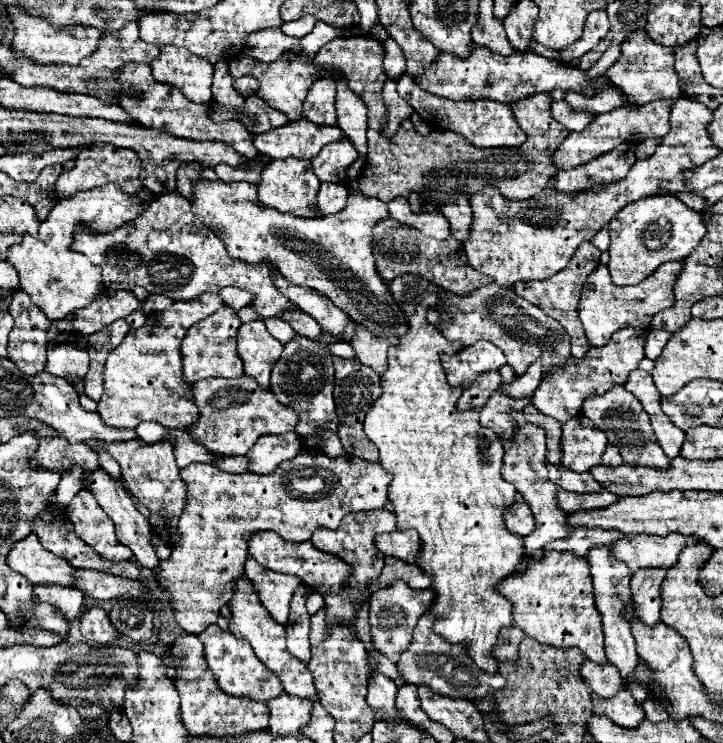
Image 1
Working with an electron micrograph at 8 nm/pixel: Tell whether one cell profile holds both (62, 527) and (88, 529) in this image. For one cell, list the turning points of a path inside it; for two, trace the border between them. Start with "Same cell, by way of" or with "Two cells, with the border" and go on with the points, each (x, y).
Two cells, with the border (67, 510), (67, 515), (70, 517), (72, 524), (74, 524), (75, 531), (102, 558), (112, 562), (131, 560)

